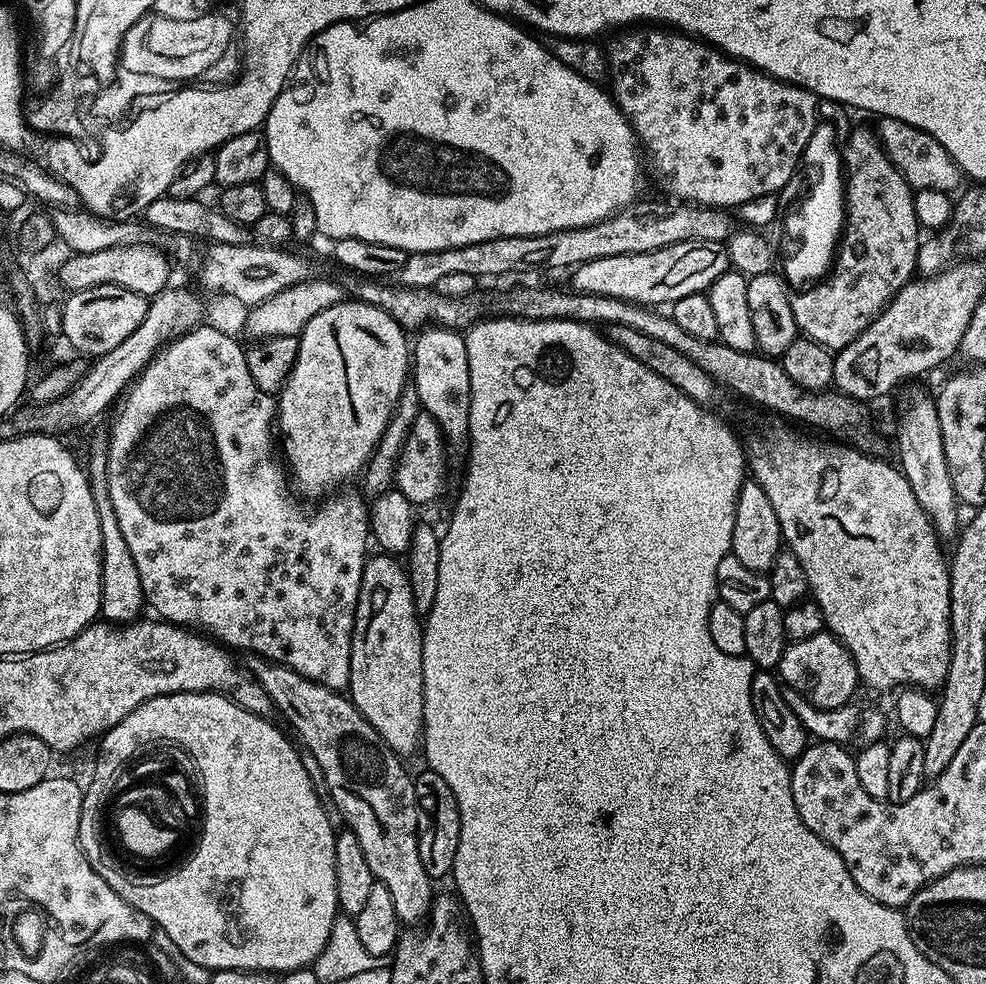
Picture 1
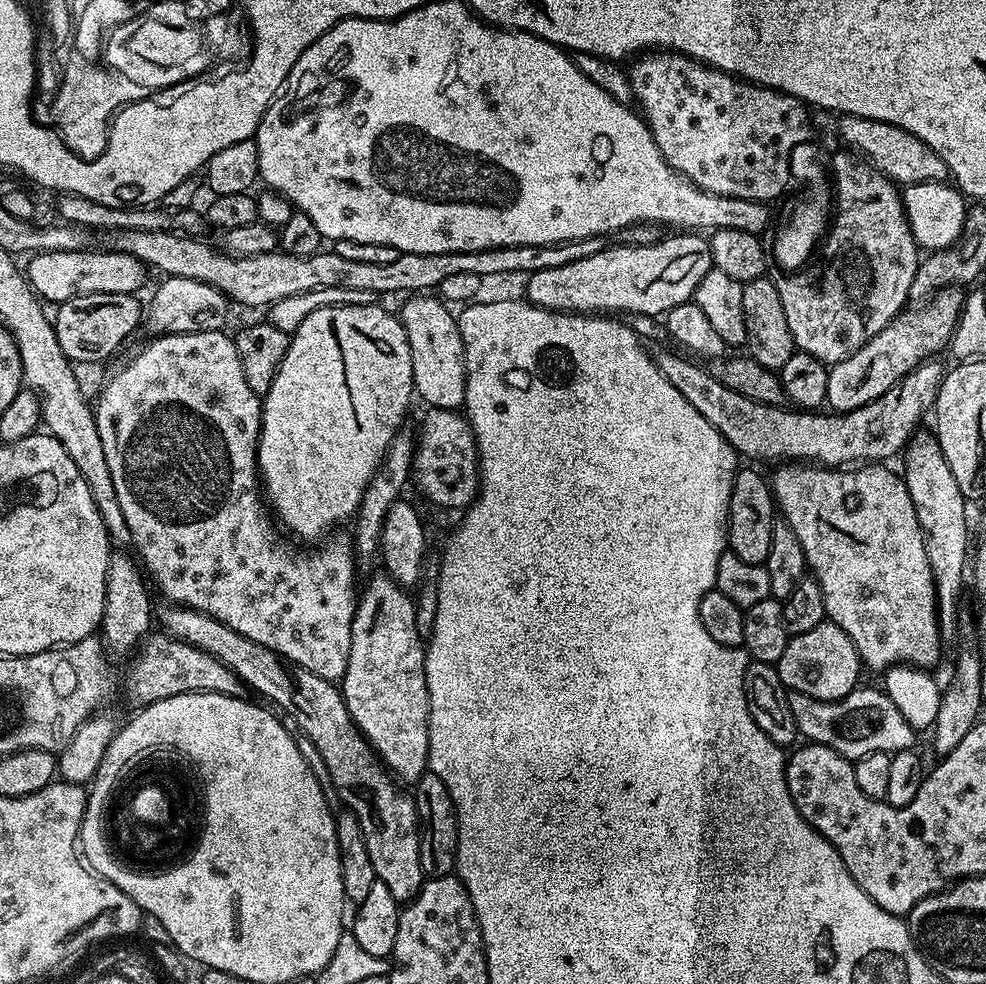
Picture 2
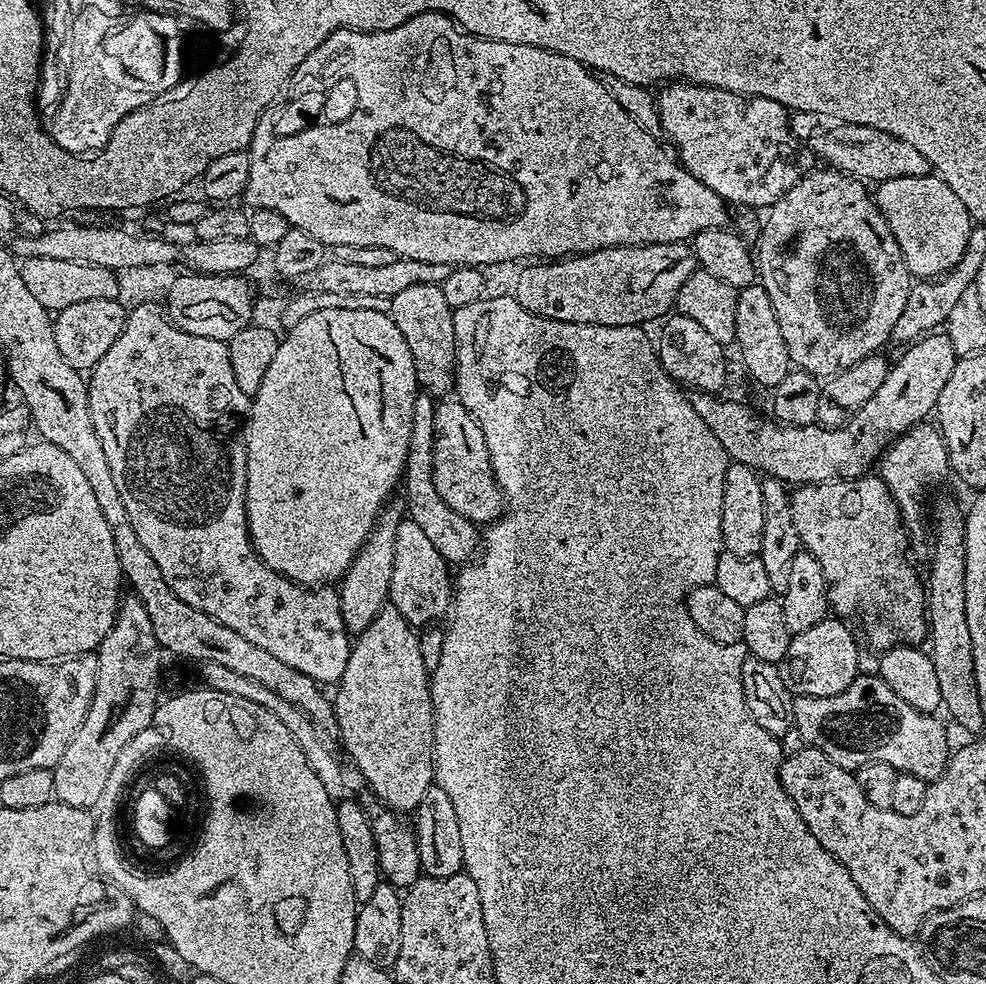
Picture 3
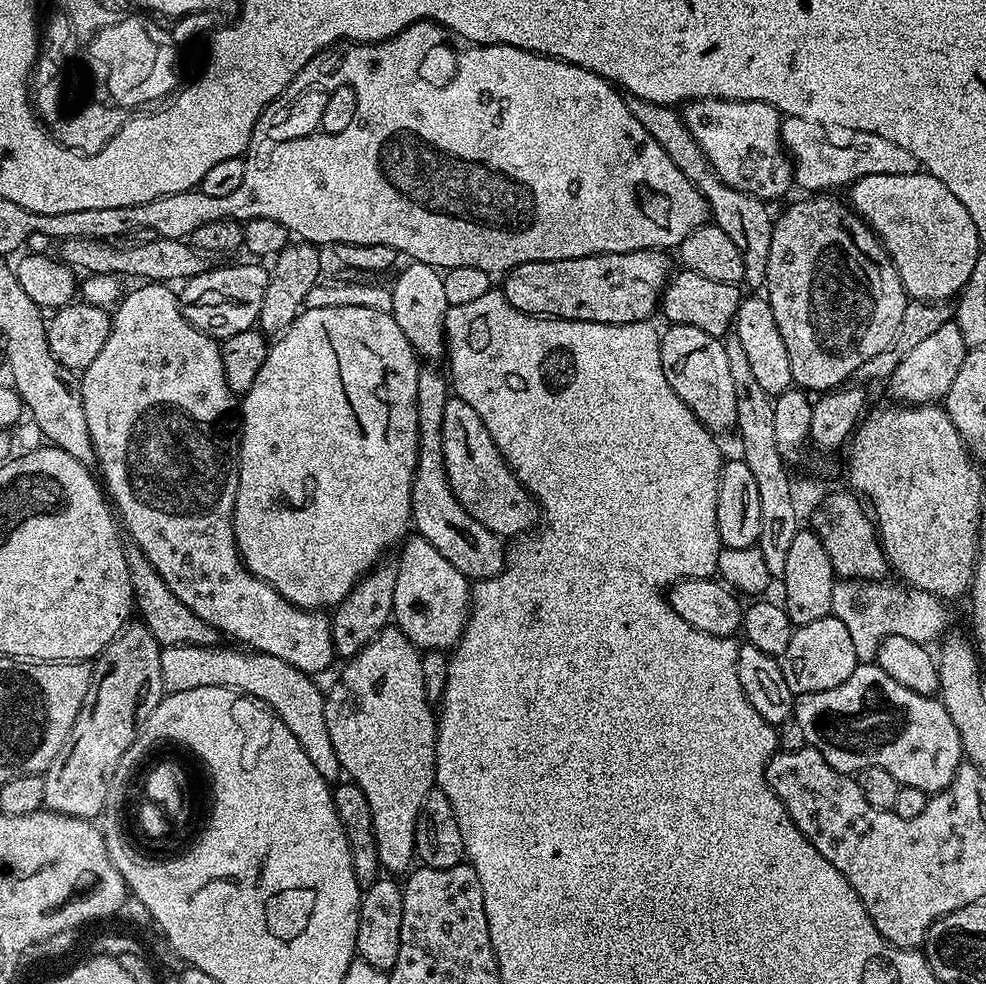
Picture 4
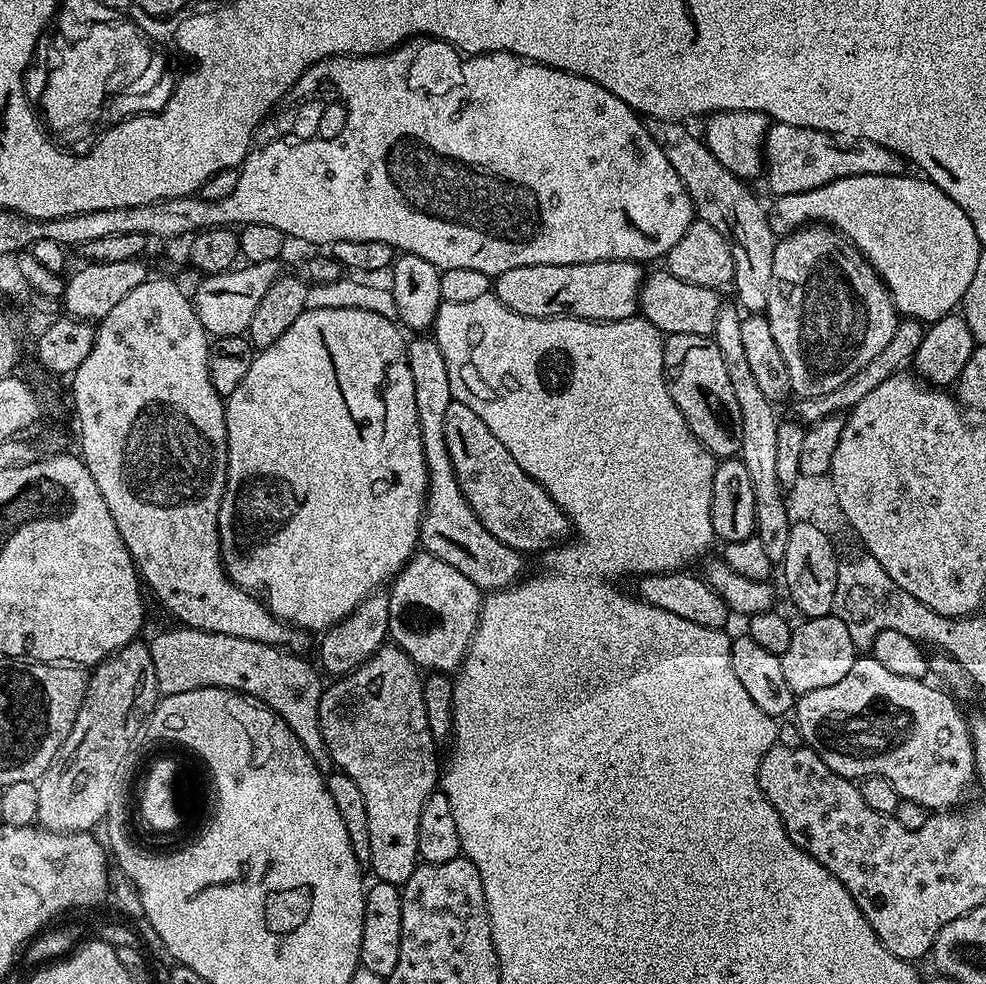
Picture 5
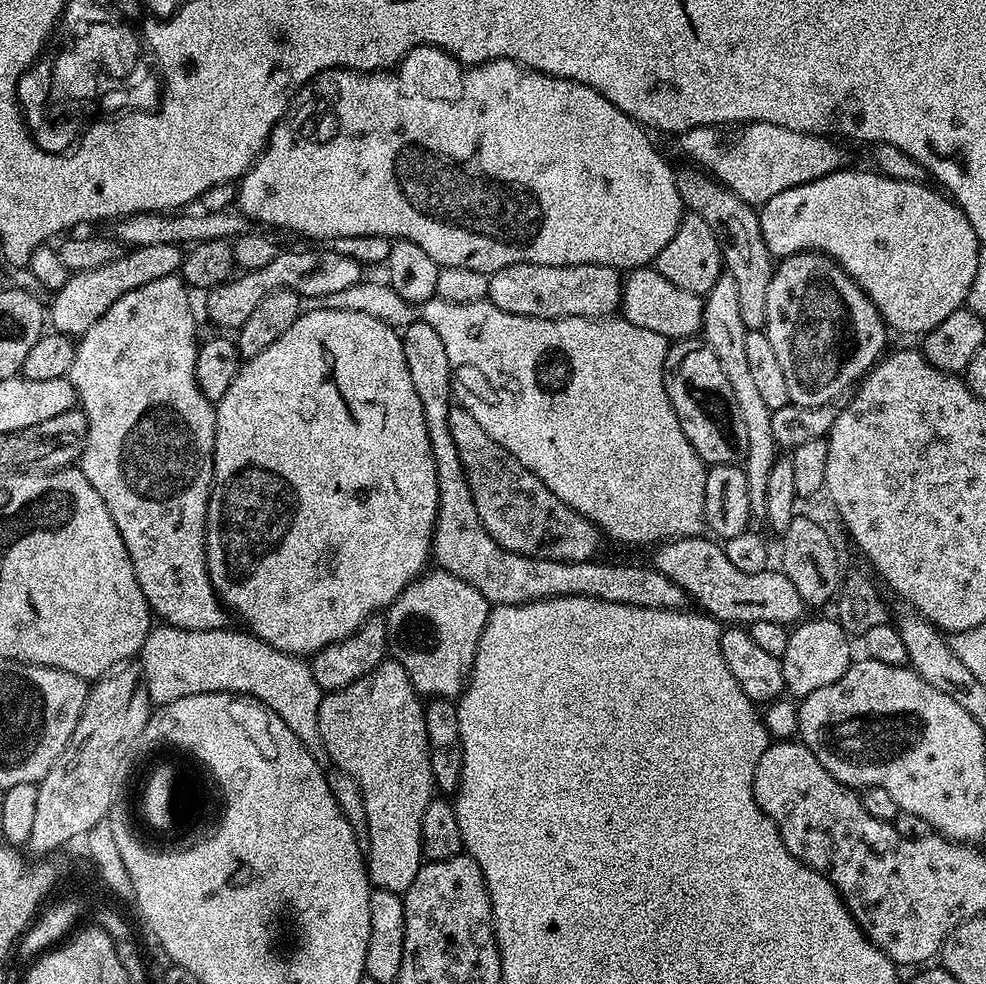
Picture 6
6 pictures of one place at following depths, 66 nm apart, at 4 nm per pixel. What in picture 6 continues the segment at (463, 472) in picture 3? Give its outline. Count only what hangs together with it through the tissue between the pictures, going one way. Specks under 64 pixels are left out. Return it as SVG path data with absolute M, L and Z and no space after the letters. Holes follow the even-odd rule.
M453 406L448 415L450 418L450 435L454 438L454 446L458 450L458 458L462 458L462 466L466 474L466 482L470 486L470 494L474 494L474 510L482 522L482 526L506 550L514 554L522 554L530 558L542 558L543 560L561 560L562 562L582 562L591 560L597 555L602 541L602 533L596 525L589 522L582 514L578 514L570 506L558 498L558 494L550 491L544 483L514 454L510 454L486 430L482 430L482 425L470 414L470 410L459 406Z

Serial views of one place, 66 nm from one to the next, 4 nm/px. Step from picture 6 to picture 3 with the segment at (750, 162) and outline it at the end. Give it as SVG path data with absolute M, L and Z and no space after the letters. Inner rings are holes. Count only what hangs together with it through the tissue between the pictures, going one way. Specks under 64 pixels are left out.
M792 112L790 123L793 137L809 144L813 154L821 156L825 165L838 172L847 172L858 180L879 182L890 178L918 178L929 175L928 159L918 154L915 146L902 142L902 138L894 138L894 134L886 134L886 130L874 130L874 126L842 122L830 114L813 112Z

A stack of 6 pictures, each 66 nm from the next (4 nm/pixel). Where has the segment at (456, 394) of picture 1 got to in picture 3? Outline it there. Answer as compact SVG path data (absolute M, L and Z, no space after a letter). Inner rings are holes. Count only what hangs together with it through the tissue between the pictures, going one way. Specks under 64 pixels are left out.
M438 284L409 286L390 301L392 321L398 330L402 330L402 338L406 338L406 346L410 346L410 354L414 358L416 383L425 393L436 398L451 393L456 382L453 311Z

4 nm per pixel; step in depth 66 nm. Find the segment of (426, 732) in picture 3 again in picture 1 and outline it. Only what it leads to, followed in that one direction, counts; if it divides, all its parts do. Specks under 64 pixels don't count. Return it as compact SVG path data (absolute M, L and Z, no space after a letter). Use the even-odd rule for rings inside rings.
M387 554L369 555L364 562L356 603L350 650L350 678L346 692L366 722L378 730L380 737L401 758L408 758L422 744L423 637L422 620L416 614L405 565L397 557Z

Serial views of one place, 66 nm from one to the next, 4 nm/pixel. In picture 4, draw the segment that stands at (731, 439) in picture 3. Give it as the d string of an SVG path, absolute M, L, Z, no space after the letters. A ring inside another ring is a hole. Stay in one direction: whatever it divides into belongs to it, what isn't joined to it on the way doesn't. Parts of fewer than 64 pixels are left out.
M954 322L938 326L934 334L929 334L925 340L918 342L902 362L898 362L898 370L888 377L886 387L892 391L893 401L904 406L917 404L935 404L943 401L948 395L950 386L954 386L954 377L962 370L962 362L968 353L968 345L963 341L962 333Z

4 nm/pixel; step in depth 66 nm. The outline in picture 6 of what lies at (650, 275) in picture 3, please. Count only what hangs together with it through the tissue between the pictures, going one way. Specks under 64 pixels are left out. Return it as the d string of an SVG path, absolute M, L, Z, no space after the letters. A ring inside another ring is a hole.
M515 264L489 275L488 300L503 312L540 316L544 320L562 316L608 318L619 309L621 287L621 273L601 264Z

